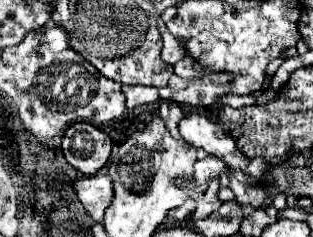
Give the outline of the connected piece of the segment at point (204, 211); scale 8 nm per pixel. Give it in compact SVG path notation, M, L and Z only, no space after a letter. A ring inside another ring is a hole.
M207 156L205 160L197 160L193 180L189 182L176 179L175 184L189 194L197 202L197 208L193 210L193 220L205 220L213 212L219 210L219 176L227 174L227 166L221 160L215 160L215 156Z

